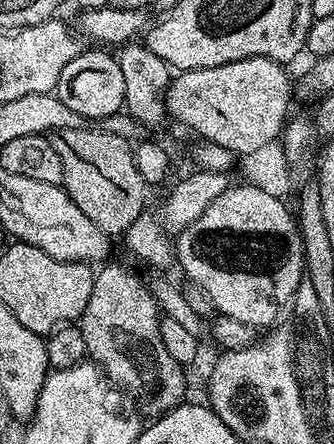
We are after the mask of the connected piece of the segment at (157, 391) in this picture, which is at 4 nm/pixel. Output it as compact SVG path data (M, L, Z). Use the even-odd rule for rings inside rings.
M110 263L98 268L93 293L89 293L89 305L85 305L77 325L85 337L90 362L102 368L103 374L120 391L130 398L132 395L144 416L158 417L184 402L185 367L169 357L169 349L165 349L165 341L161 341L161 312L154 290L148 284L146 287L129 268Z

